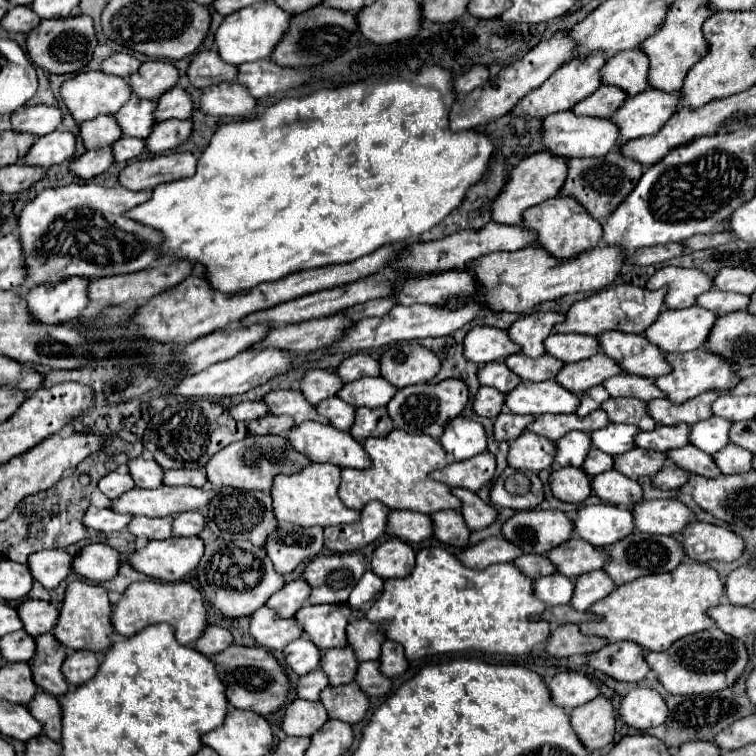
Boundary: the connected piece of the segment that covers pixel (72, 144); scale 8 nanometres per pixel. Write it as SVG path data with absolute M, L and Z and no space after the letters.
M52 131L50 135L36 139L32 149L24 157L24 163L48 169L52 165L72 159L74 151L76 151L76 137L70 131Z

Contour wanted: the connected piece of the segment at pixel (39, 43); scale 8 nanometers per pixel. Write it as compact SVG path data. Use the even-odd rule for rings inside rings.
M74 15L66 19L44 19L34 31L30 31L26 45L30 59L48 73L78 73L92 61L92 53L98 45L98 39L92 17Z

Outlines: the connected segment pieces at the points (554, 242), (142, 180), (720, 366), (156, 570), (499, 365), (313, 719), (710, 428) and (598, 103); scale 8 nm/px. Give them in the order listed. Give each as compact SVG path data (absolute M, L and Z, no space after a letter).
M554 197L526 209L522 215L522 227L536 233L536 245L556 259L576 259L580 253L594 249L600 243L600 223L592 221L592 217L588 217L572 197Z
M174 151L152 159L128 163L120 171L118 183L130 191L150 191L160 183L192 177L194 169L196 169L196 157L192 153Z
M704 347L696 349L696 351L688 351L688 353L668 353L666 359L672 365L672 373L662 375L656 379L656 385L666 393L668 399L672 399L674 403L684 403L692 397L698 397L704 391L730 391L732 387L736 387L740 383L740 377L736 371L732 371L732 365L728 361L724 361L720 355L706 351Z
M170 537L164 541L148 541L146 547L140 551L134 551L132 557L128 559L132 567L140 573L146 573L154 579L160 581L180 581L184 579L190 571L194 571L202 559L204 553L204 543L200 537Z
M492 361L488 365L480 367L480 384L482 386L496 387L504 393L510 393L522 379L512 373L504 361Z
M296 699L286 707L282 721L284 731L318 731L328 721L328 711L320 701Z
M710 417L708 421L700 421L692 425L692 445L696 445L698 449L710 455L718 453L730 443L728 439L730 427L732 427L732 421L724 417Z
M600 85L590 97L580 101L572 113L580 117L608 117L620 103L624 103L628 95L622 89L616 89L612 85Z

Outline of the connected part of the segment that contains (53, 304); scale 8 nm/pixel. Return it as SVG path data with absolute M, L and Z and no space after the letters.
M74 277L72 281L64 281L60 285L40 285L32 289L26 297L30 317L46 325L70 323L72 319L78 319L82 309L88 305L86 285L86 279Z

